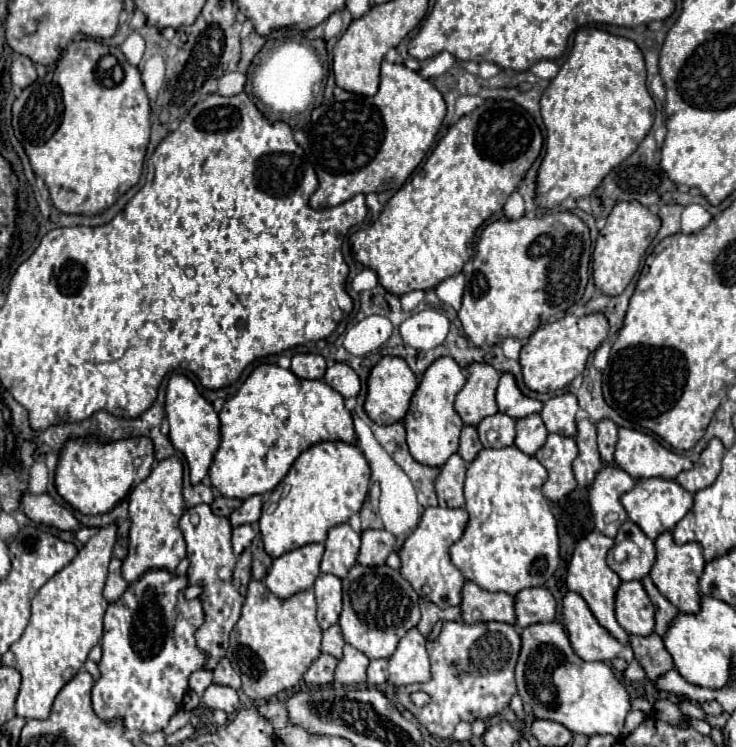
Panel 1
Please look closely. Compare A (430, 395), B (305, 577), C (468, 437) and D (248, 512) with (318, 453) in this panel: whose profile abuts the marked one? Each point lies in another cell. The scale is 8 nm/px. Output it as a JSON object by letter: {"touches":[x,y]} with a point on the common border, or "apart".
{"A":"apart","B":{"touches":[297,548]},"C":"apart","D":{"touches":[261,508]}}

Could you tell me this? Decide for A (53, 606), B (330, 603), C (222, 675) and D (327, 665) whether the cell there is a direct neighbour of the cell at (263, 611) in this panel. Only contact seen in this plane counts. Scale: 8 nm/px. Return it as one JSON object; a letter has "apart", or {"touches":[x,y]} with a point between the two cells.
{"A":"apart","B":{"touches":[316,609]},"C":{"touches":[235,671]},"D":{"touches":[310,665]}}

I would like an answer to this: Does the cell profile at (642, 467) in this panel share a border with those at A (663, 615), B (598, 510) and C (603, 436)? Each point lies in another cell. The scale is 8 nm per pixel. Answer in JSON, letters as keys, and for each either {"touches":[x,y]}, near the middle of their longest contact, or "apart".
{"A":"apart","B":{"touches":[624,470]},"C":{"touches":[615,444]}}

